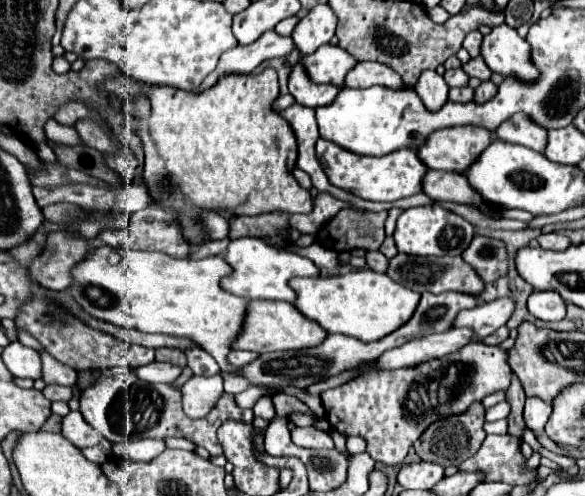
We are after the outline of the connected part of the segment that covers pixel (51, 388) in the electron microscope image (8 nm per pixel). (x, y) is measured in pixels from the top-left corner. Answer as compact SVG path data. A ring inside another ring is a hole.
M47 385L43 389L43 395L49 401L69 401L71 395L73 395L73 389L71 387L63 387L63 385Z

